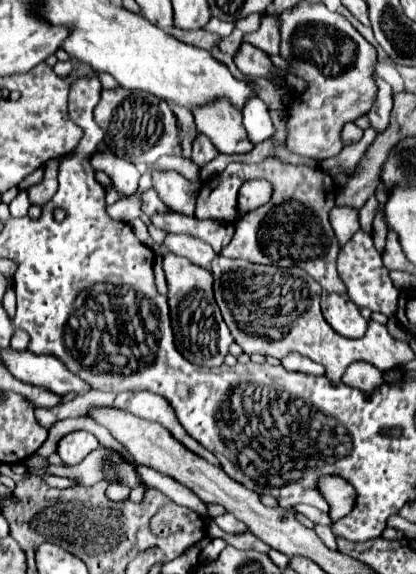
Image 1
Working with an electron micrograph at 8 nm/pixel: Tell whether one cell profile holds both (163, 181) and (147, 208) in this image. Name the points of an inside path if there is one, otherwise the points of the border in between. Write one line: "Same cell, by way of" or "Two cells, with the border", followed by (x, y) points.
Two cells, with the border (153, 187), (156, 189), (156, 192), (158, 193), (160, 200), (170, 210)

